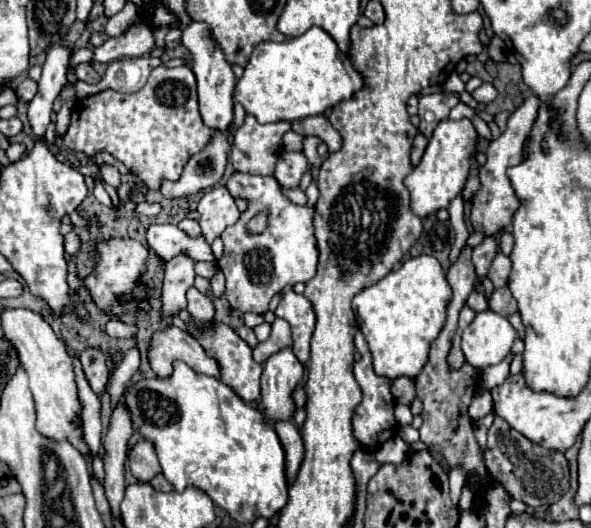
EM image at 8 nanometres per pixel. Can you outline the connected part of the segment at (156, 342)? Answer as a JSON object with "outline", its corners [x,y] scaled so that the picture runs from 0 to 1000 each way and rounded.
{"outline":[[[296,617],[279,629],[262,629],[252,652],[252,689],[269,716],[286,716],[293,708],[293,686],[306,682],[320,697],[350,712],[374,712],[367,682],[360,682],[347,659],[320,633]]]}

